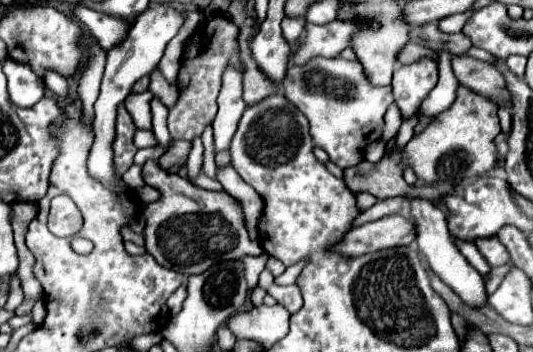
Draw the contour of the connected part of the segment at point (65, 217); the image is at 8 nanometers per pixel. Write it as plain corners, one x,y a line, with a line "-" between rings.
59,195
51,201
51,211
49,211
49,231
57,237
71,237
75,235
83,225
83,217
81,211
77,209
77,205
67,197
67,195

